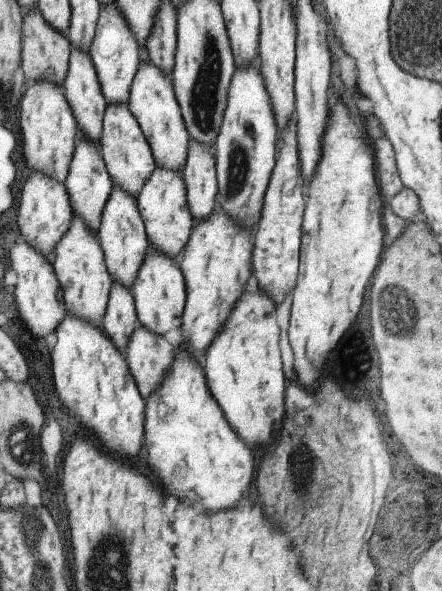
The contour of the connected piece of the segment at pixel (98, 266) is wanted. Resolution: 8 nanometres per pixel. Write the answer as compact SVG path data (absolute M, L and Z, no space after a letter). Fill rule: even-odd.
M76 214L70 228L60 238L52 257L52 268L62 288L62 298L68 314L74 314L96 328L102 328L102 318L106 314L112 278L106 270L104 250L100 246L99 234L88 228L88 224Z

